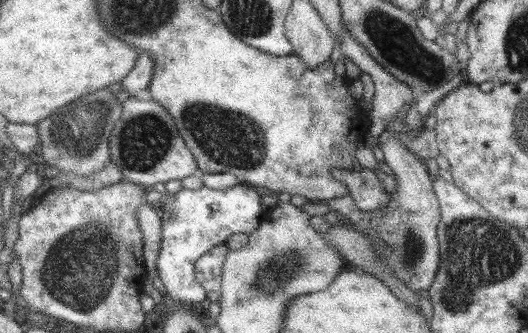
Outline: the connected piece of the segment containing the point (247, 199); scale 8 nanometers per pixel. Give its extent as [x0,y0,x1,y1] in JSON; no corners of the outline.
[157,183,265,307]

